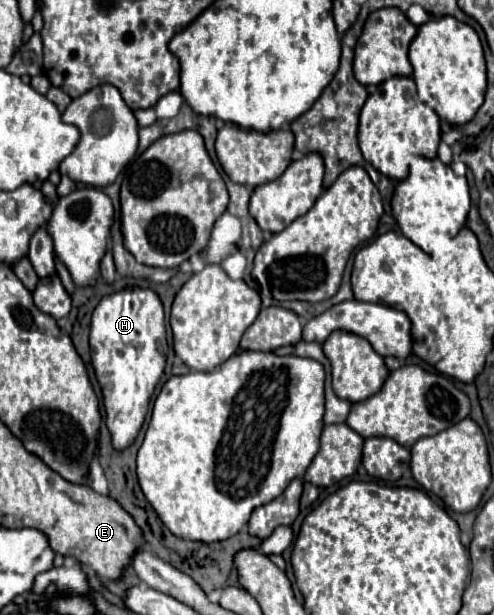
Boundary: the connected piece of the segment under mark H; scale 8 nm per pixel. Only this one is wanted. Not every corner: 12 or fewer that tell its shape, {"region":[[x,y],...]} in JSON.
{"region":[[153,290],[103,298],[89,344],[115,450],[135,442],[165,370]]}

